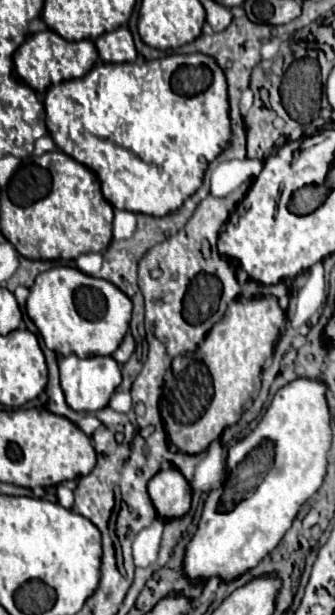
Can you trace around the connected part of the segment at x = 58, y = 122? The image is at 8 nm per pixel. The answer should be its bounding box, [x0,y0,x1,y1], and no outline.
[44,54,230,214]

